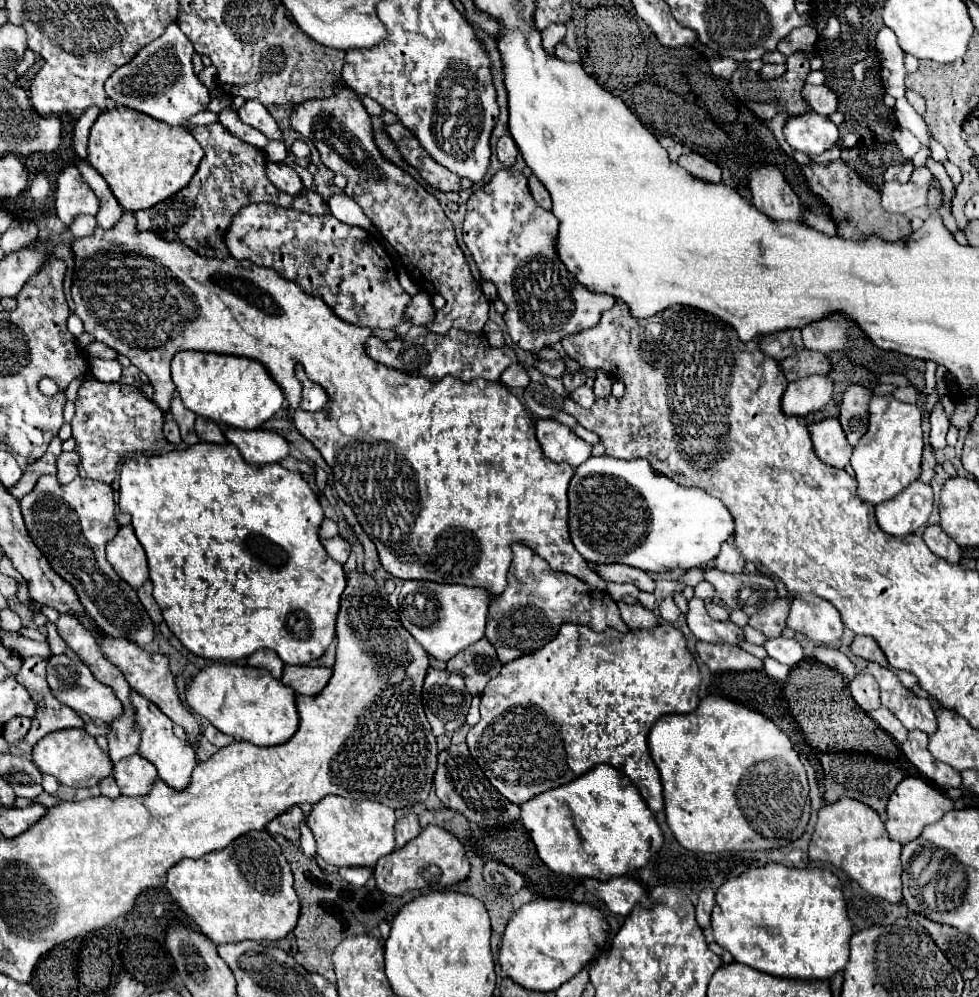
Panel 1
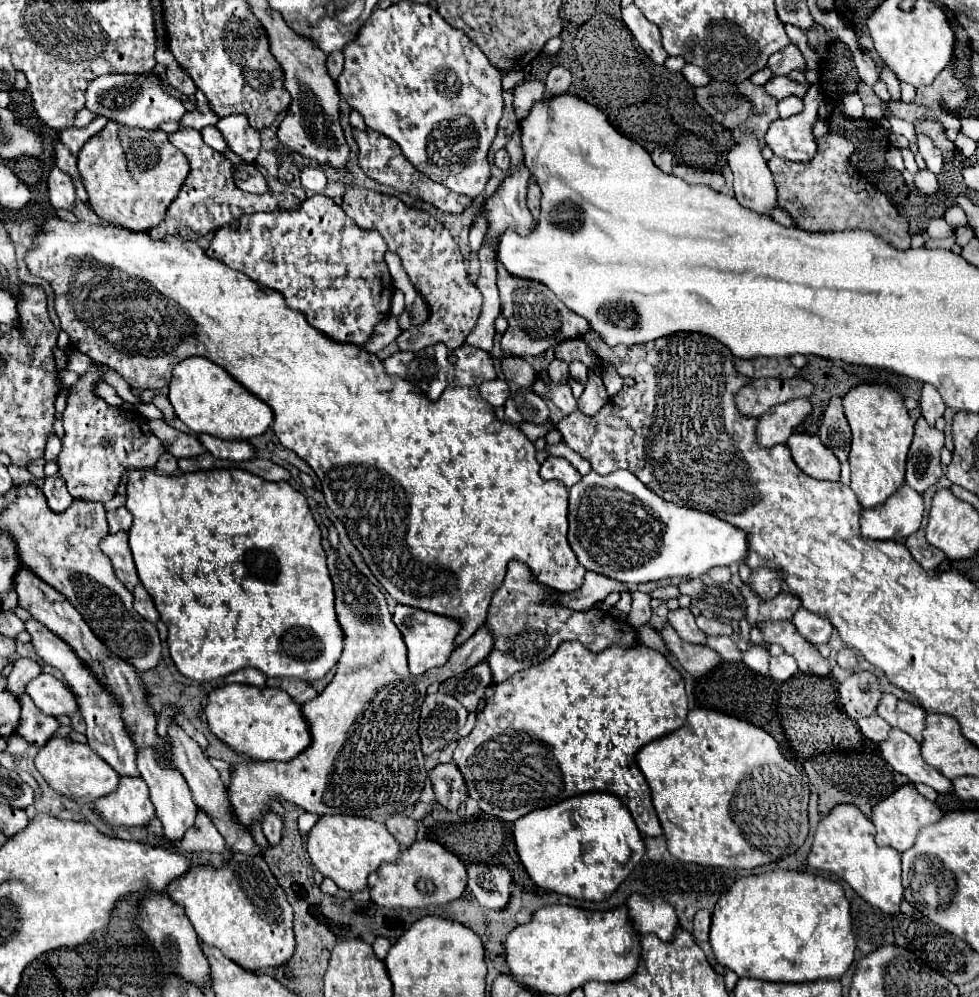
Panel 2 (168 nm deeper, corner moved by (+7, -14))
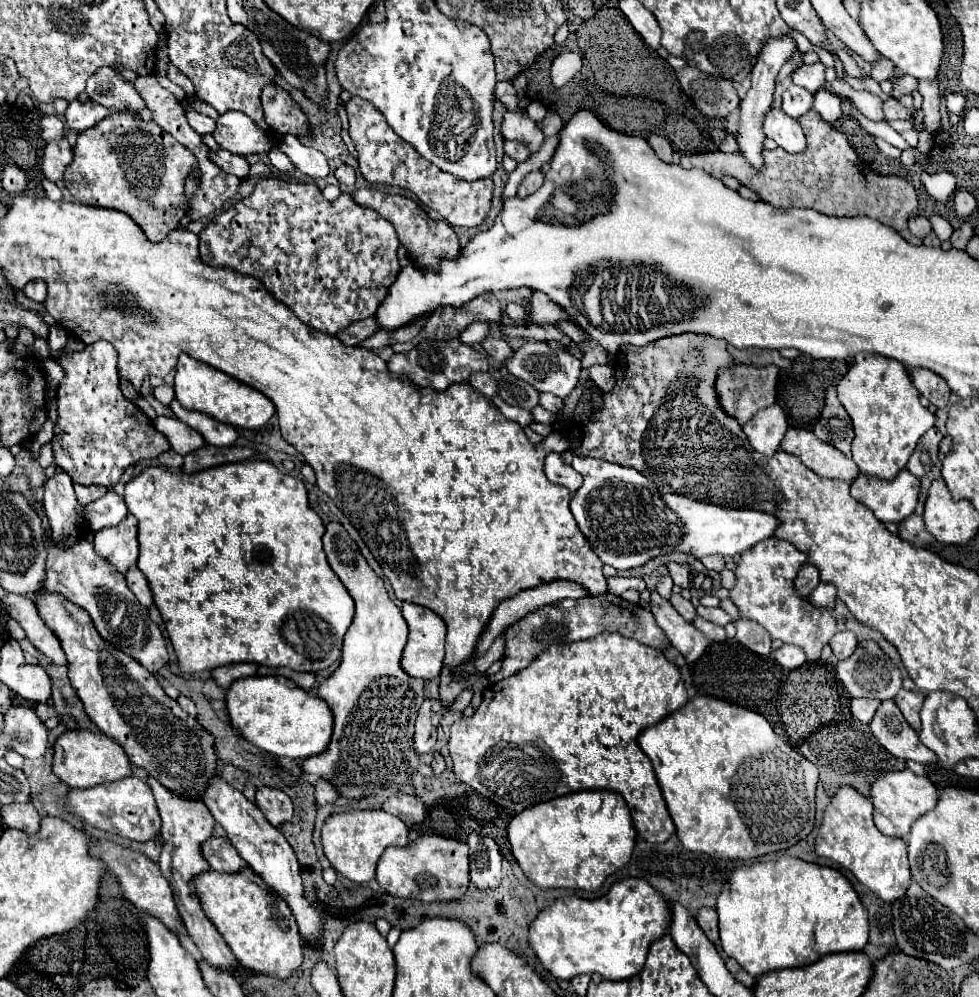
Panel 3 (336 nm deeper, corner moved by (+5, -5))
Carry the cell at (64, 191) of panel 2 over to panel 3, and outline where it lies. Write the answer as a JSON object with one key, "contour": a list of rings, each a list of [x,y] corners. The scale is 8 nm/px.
{"contour":[[[65,138],[47,143],[42,157],[42,172],[48,180],[60,182],[62,172],[73,160],[73,150]]]}

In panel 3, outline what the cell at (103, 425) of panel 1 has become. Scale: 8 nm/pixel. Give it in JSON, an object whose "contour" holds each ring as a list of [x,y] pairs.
{"contour":[[[94,342],[92,346],[84,346],[82,352],[66,352],[60,356],[60,366],[64,368],[64,380],[58,386],[56,394],[56,406],[58,406],[58,418],[54,424],[54,438],[52,438],[52,450],[54,450],[54,460],[56,466],[60,466],[76,484],[90,486],[106,486],[112,488],[122,472],[136,464],[138,460],[146,458],[156,458],[158,454],[166,452],[170,448],[168,440],[164,434],[160,434],[154,426],[152,420],[130,400],[124,398],[120,392],[120,376],[116,370],[116,348],[110,342]]]}

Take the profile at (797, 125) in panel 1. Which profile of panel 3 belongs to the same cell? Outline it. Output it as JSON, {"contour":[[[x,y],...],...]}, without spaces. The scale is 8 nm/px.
{"contour":[[[778,108],[768,110],[768,114],[764,116],[762,130],[766,138],[772,138],[780,148],[784,148],[790,154],[802,152],[806,148],[806,138],[798,120],[792,120],[786,112]]]}

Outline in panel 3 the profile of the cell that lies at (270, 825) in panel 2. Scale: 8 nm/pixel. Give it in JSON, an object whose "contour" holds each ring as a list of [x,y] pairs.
{"contour":[[[258,788],[256,806],[262,810],[266,820],[276,828],[280,828],[286,820],[292,818],[292,800],[278,788]]]}

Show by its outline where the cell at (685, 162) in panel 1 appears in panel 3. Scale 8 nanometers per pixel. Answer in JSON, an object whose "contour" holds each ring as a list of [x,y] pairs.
{"contour":[[[816,112],[802,114],[798,122],[806,134],[806,150],[800,154],[788,154],[780,148],[762,150],[762,170],[750,166],[742,152],[688,154],[682,156],[680,166],[702,168],[716,178],[734,176],[742,186],[748,186],[764,202],[778,208],[812,208],[826,216],[868,216],[890,226],[904,240],[912,244],[922,244],[922,240],[914,238],[908,230],[908,218],[918,208],[918,198],[910,182],[898,176],[884,178],[872,172],[870,168],[860,168],[860,160],[848,138],[830,124],[824,124]]]}

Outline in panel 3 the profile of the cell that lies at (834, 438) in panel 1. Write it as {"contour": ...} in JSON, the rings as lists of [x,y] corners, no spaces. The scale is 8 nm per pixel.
{"contour":[[[790,428],[780,448],[788,454],[798,456],[810,470],[824,478],[852,482],[852,478],[856,478],[860,472],[854,460],[840,454],[840,450],[836,450],[834,446],[820,442],[810,430],[804,428]]]}

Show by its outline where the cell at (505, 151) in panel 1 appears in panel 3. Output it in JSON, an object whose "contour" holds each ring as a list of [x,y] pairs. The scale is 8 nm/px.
{"contour":[[[506,140],[504,142],[504,152],[510,156],[510,158],[514,158],[516,162],[524,162],[524,160],[528,160],[530,158],[530,150],[528,150],[528,146],[524,146],[524,142],[516,142],[516,140]]]}

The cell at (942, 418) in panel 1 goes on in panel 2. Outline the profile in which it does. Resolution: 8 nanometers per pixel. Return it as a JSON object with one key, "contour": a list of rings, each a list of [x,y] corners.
{"contour":[[[924,385],[922,397],[920,397],[920,409],[922,409],[924,419],[930,423],[930,427],[934,427],[936,419],[944,413],[946,405],[944,405],[940,393],[932,385]]]}

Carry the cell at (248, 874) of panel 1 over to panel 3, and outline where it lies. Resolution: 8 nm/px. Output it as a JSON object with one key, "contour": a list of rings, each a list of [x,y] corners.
{"contour":[[[250,868],[236,874],[220,874],[210,870],[210,874],[206,872],[194,880],[194,890],[206,916],[218,928],[242,968],[278,978],[288,978],[300,968],[304,944],[294,916],[288,904],[276,896],[276,892],[268,890],[262,878]]]}

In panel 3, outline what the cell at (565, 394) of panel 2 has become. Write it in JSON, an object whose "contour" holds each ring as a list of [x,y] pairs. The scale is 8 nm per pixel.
{"contour":[[[526,342],[518,350],[514,350],[512,358],[504,362],[508,372],[516,378],[522,378],[538,392],[550,392],[558,398],[566,398],[580,378],[580,360],[568,354],[566,350],[552,350],[548,342]]]}

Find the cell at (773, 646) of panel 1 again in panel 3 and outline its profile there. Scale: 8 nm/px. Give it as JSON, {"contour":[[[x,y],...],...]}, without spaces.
{"contour":[[[784,644],[782,648],[778,648],[774,652],[774,658],[784,670],[796,670],[806,662],[804,650],[800,650],[800,646],[792,646],[792,644]]]}

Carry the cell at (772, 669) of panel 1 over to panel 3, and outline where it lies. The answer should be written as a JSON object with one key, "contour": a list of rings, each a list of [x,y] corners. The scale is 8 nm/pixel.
{"contour":[[[736,620],[736,640],[746,646],[748,650],[760,654],[760,656],[768,656],[770,654],[770,634],[754,620]]]}

